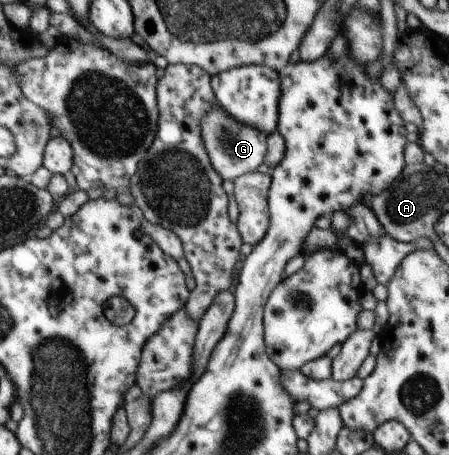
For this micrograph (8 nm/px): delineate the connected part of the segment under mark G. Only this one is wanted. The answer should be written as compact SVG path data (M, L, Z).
M217 106L204 116L201 123L202 137L217 172L224 180L234 181L242 174L256 172L257 167L264 162L268 136L257 129L238 123L228 113L227 116L223 116L223 111L225 112L221 106Z

